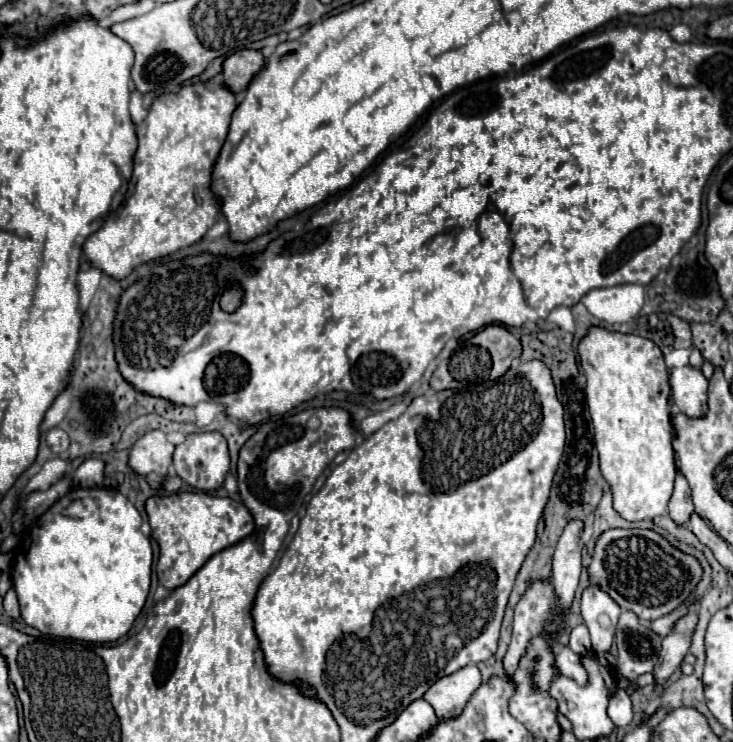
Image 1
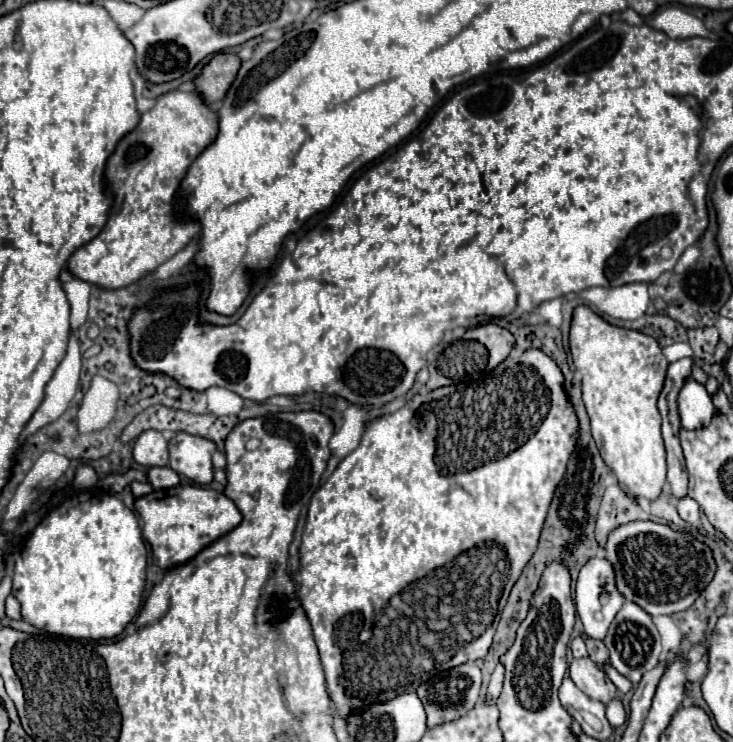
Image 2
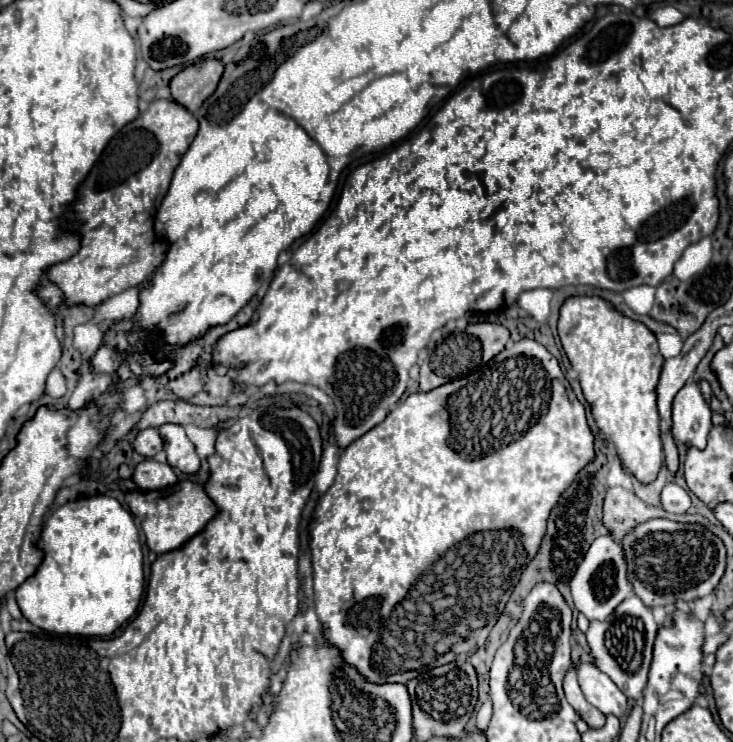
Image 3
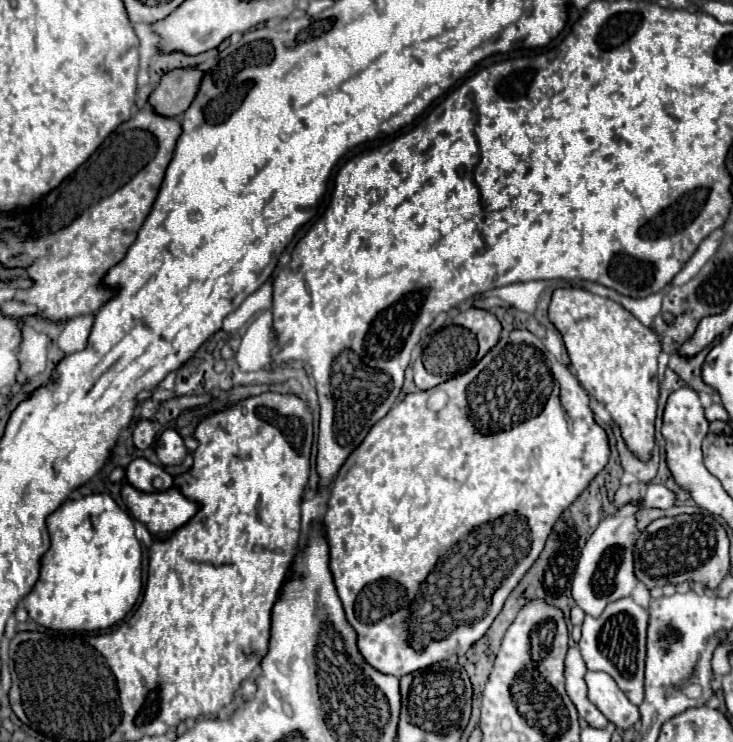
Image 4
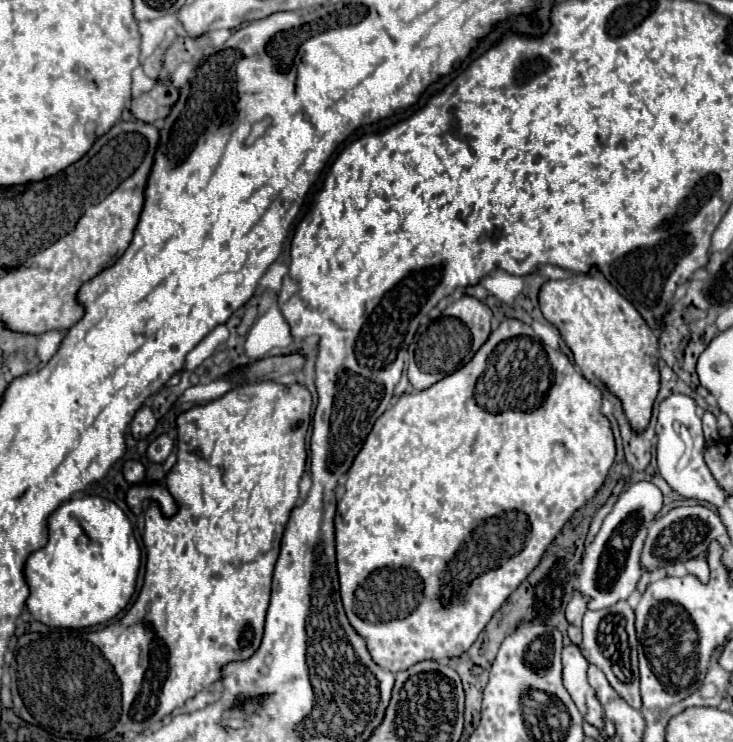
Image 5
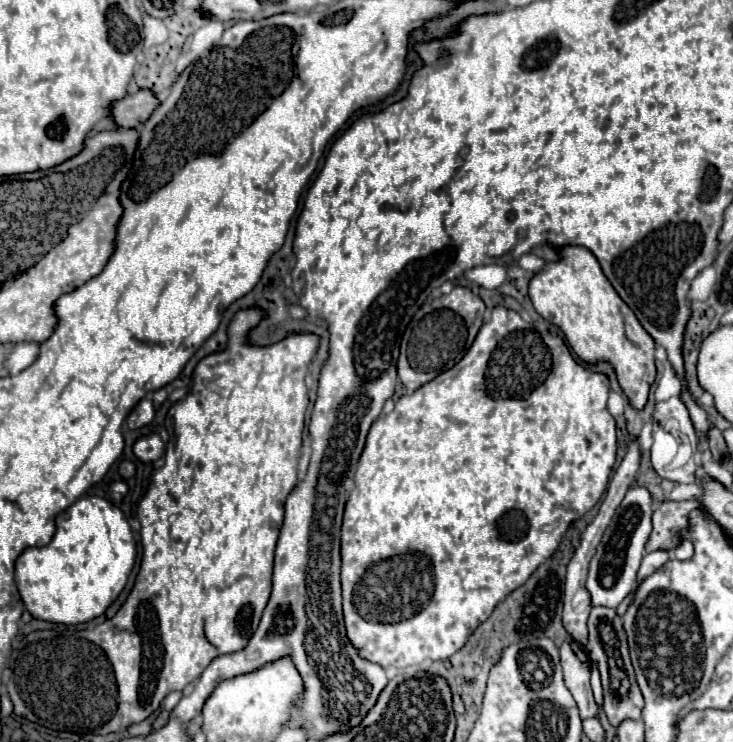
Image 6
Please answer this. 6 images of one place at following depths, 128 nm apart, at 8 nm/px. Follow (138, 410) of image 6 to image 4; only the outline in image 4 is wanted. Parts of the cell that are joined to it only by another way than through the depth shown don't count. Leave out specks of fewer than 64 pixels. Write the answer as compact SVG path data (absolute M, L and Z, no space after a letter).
M138 420L134 424L134 444L136 444L136 448L140 448L140 450L148 448L154 442L154 436L156 436L156 432L154 432L154 426L152 426L150 420Z

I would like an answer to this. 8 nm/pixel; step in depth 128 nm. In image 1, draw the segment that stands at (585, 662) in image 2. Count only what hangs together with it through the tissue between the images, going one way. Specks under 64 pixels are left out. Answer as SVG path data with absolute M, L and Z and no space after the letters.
M558 648L558 654L556 654L556 668L562 676L568 676L572 678L574 682L578 682L580 686L588 684L588 672L586 668L582 666L582 660L580 656L576 656L570 648Z

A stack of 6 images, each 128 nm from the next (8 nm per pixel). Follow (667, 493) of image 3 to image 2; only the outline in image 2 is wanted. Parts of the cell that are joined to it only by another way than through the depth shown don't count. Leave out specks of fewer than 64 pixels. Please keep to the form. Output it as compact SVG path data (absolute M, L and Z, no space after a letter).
M682 496L682 498L676 500L676 510L678 510L682 520L686 520L688 524L698 526L698 520L700 520L698 512L700 512L700 508L698 508L696 500L692 500L690 496Z

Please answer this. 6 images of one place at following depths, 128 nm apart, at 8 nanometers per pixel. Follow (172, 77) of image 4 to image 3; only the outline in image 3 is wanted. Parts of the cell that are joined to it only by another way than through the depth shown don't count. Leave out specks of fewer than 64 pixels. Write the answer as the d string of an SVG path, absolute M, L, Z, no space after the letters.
M216 58L184 68L170 80L172 100L184 106L188 112L196 112L202 102L216 90L222 72L224 64Z

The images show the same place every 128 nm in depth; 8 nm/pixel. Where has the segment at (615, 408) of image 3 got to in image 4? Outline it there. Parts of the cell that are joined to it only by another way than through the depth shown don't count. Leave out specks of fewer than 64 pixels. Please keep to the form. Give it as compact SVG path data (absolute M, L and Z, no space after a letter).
M556 288L552 292L552 300L550 300L550 306L548 306L548 318L550 322L560 330L562 338L564 338L564 344L566 344L566 350L570 354L570 360L572 360L572 366L576 370L576 376L580 380L580 384L584 386L584 390L606 404L612 420L620 426L622 430L622 438L626 442L626 446L642 460L648 460L650 458L650 452L654 448L654 422L656 422L656 404L658 404L658 390L660 390L660 380L658 380L658 354L660 354L660 340L656 336L656 332L644 324L640 324L640 320L636 320L636 316L632 316L632 312L628 312L624 306L620 306L618 302L610 300L610 298L604 298L604 296L598 296L598 294L592 294L592 292L586 292L586 290L580 290L580 288Z

